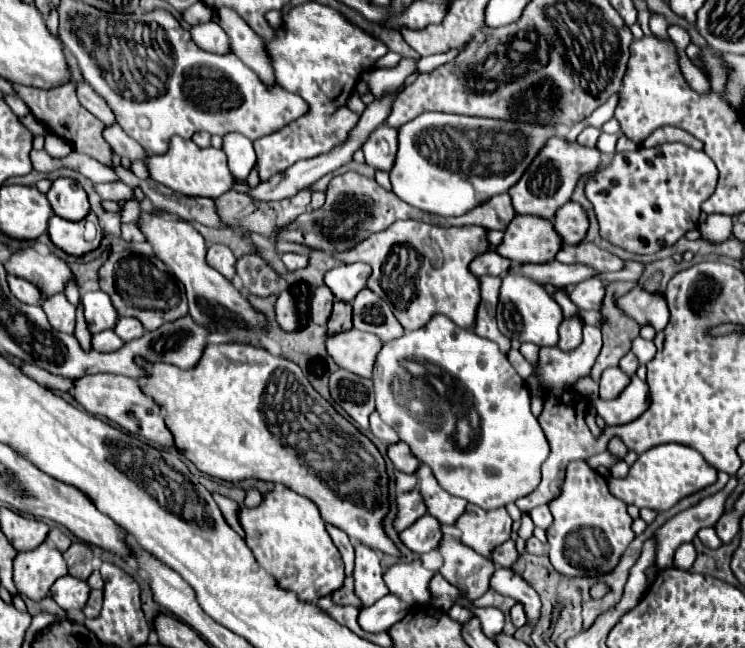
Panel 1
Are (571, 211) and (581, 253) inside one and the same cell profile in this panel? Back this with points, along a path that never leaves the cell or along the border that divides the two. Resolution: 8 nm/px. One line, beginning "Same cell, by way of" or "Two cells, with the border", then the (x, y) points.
Two cells, with the border (563, 243), (569, 245), (576, 245), (584, 241), (584, 238), (590, 226), (588, 214), (586, 212), (587, 208)

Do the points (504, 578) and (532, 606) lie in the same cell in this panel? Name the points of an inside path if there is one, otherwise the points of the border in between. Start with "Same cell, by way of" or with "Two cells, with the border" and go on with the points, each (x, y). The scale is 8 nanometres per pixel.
Same cell, by way of (510, 586)

